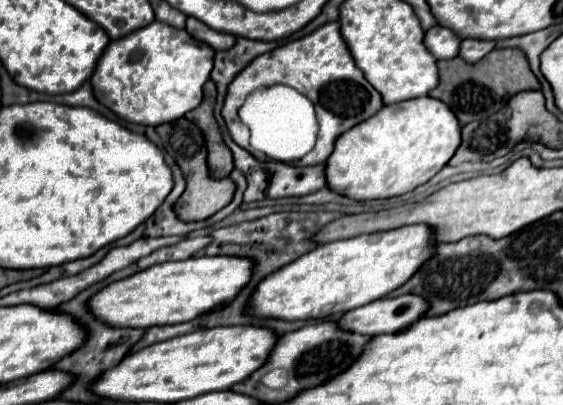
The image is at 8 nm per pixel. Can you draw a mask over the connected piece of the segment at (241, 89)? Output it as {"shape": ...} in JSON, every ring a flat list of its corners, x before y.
{"shape":[[327,22,303,38,297,38,271,52,257,56,257,60,249,62,249,66,245,66,245,70,241,70,241,74,237,74,237,78,233,78,231,86,228,86,227,98,225,98,221,110,223,120,227,124,227,130,233,138,233,142,237,142,241,148,247,148,255,158,259,158,259,152,251,148,249,128,239,120,237,110,243,106,245,98,251,92,271,86,271,84,287,84,287,86,295,88,297,92,305,94,315,106,317,120,319,120,317,144,299,162,293,162,299,166,323,164,329,158,329,154,333,152,333,144,339,134,347,132,355,124,371,118,371,114,375,114,383,106,381,96,365,80,363,72,357,68,347,44,345,44,345,40,341,38,339,22]]}

